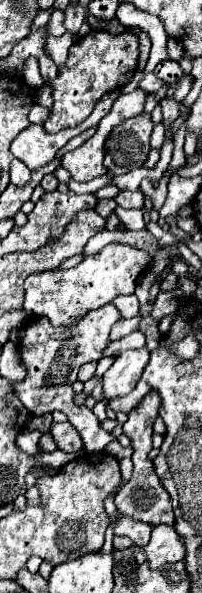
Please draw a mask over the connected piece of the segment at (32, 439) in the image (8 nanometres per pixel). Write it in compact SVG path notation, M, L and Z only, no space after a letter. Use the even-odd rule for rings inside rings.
M27 429L21 431L21 433L17 435L17 446L32 456L39 455L41 450L39 449L38 444L41 436L42 433L39 431L29 431Z

